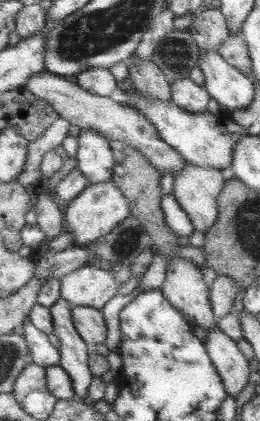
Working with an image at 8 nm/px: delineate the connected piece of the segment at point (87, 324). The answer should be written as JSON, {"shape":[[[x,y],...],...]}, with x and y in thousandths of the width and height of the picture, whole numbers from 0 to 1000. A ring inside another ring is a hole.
{"shape":[[[292,727],[277,736],[277,758],[338,819],[400,817],[412,808],[412,774],[388,734]]]}

